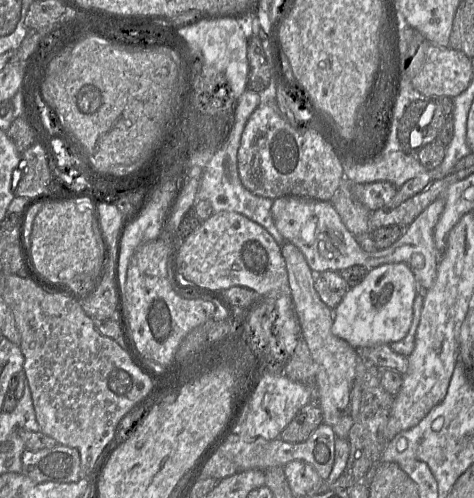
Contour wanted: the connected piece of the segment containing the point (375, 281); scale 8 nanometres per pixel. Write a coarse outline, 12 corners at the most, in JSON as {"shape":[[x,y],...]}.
{"shape":[[405,263],[369,270],[335,307],[355,349],[402,340],[420,288]]}

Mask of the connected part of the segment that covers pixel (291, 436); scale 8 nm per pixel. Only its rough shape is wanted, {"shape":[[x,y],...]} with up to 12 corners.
{"shape":[[311,401],[298,411],[279,438],[304,442],[322,423]]}

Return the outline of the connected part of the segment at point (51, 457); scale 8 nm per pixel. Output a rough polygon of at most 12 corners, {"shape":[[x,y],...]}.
{"shape":[[61,444],[22,454],[36,482],[78,482],[79,451]]}

